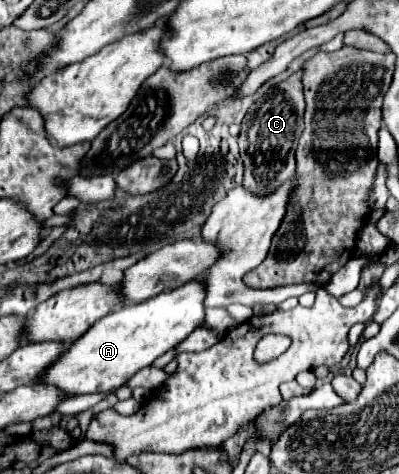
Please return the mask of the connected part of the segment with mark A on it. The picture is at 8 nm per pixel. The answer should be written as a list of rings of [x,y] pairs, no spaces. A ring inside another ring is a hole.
[[[198,278],[148,298],[148,302],[124,306],[98,320],[84,336],[72,342],[62,358],[54,362],[54,366],[50,366],[50,370],[46,370],[46,374],[42,374],[38,380],[54,382],[54,386],[66,390],[70,396],[120,388],[138,370],[150,366],[164,352],[176,348],[184,338],[204,324],[204,300],[206,282]]]

